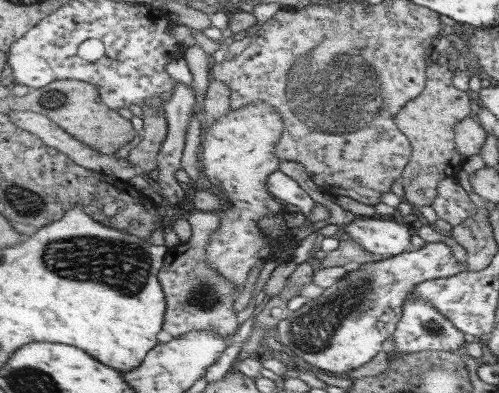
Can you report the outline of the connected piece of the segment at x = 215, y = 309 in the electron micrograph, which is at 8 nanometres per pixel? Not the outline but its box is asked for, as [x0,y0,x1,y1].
[159,211,240,338]

